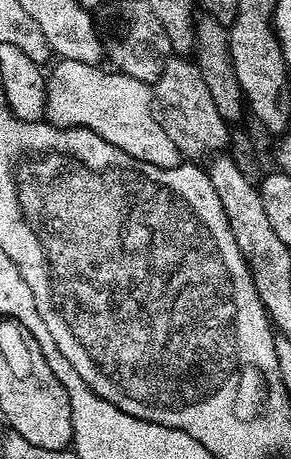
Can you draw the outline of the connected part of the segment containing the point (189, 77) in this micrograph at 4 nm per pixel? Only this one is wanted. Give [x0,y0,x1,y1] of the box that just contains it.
[151,57,229,157]

